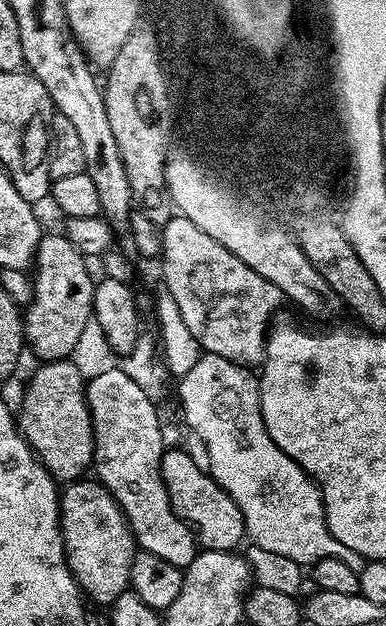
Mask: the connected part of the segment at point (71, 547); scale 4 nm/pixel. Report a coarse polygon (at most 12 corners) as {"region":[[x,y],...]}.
{"region":[[96,478],[60,492],[65,563],[90,600],[129,587],[135,540]]}

